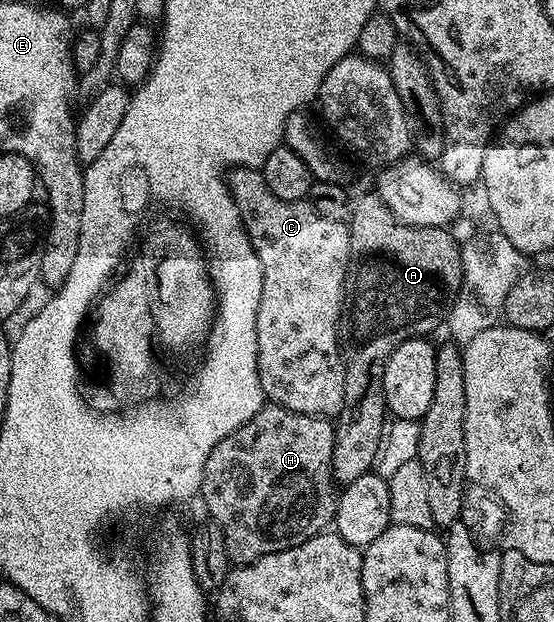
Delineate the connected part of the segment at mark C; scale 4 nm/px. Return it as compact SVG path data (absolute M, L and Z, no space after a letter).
M237 165L226 173L228 190L238 207L238 215L244 224L246 235L258 255L258 263L262 263L262 299L258 303L258 379L262 383L265 398L271 404L281 405L290 411L305 413L311 417L335 418L344 402L344 358L340 355L340 338L338 326L344 304L344 283L348 279L348 260L350 255L350 234L344 221L326 219L326 215L318 215L318 211L307 200L287 201L278 199L270 187L266 187L266 179L259 168L250 165Z

